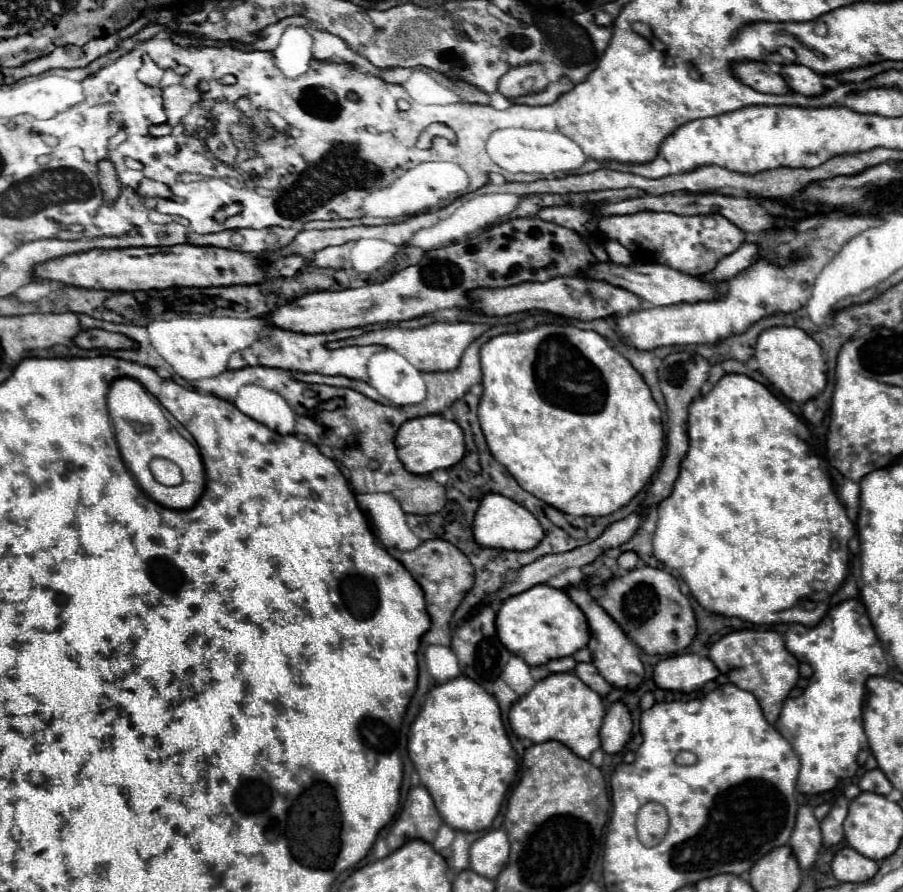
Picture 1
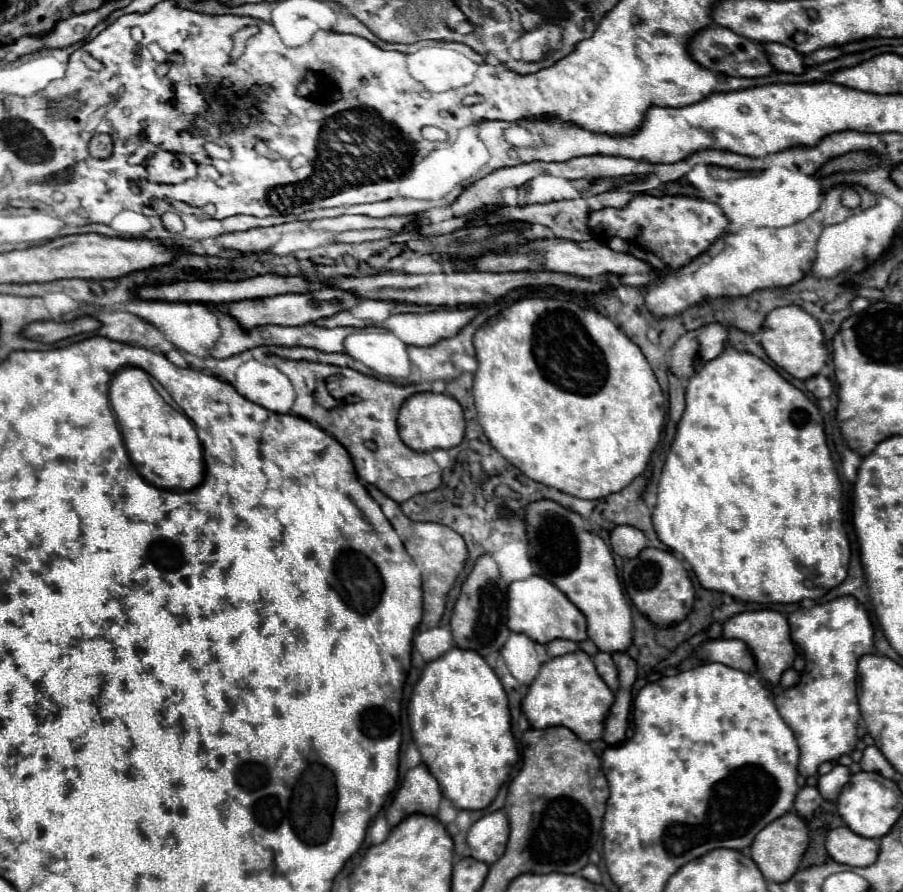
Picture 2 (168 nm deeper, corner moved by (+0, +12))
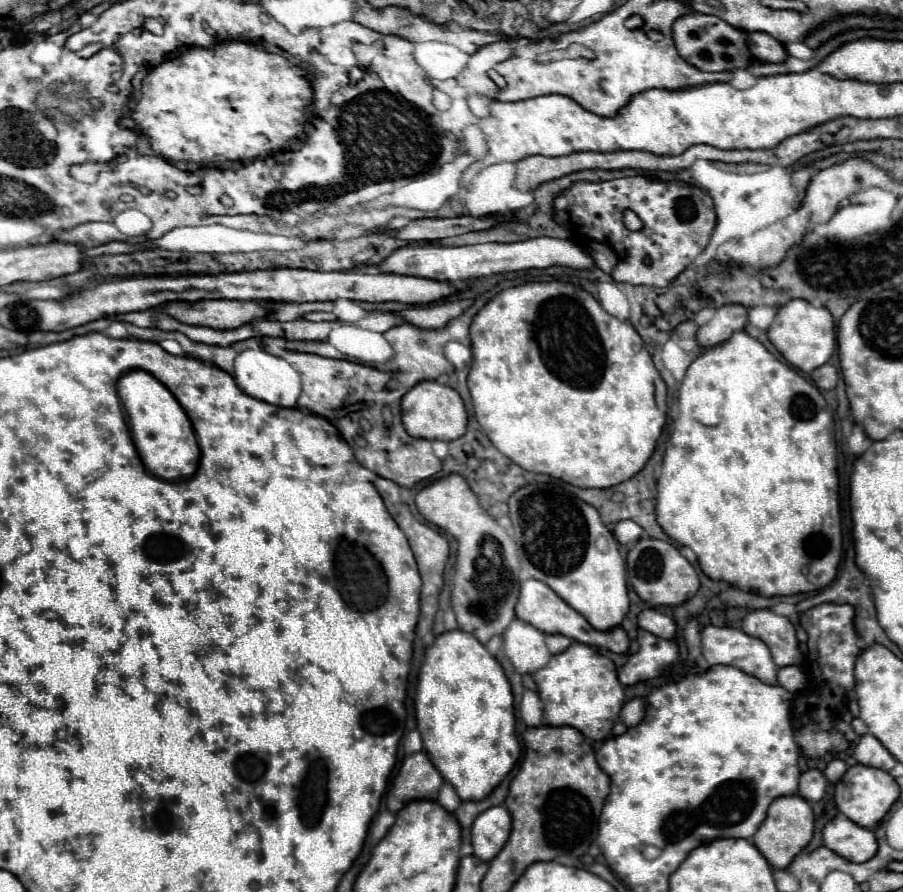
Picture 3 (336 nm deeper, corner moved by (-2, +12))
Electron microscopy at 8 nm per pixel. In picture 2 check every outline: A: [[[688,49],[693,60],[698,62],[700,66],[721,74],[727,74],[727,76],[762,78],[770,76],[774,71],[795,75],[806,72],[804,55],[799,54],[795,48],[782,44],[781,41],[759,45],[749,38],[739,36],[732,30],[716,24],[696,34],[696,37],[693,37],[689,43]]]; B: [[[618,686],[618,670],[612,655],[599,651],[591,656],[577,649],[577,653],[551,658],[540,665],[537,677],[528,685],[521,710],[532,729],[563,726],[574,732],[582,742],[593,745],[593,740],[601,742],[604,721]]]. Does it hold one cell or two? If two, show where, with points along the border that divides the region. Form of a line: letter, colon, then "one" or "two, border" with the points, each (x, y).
A: two, border (762, 45), (762, 49), (774, 70)
B: two, border (592, 656), (592, 664), (598, 675), (613, 691)

